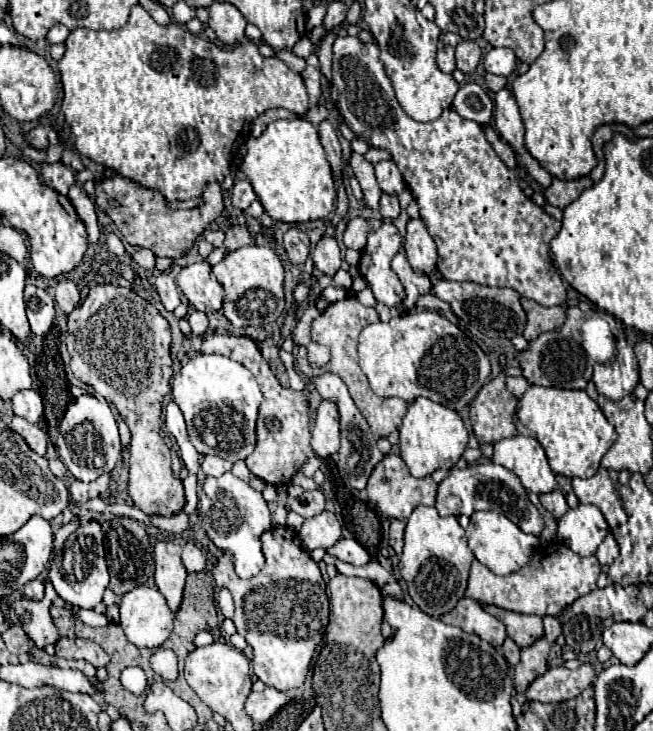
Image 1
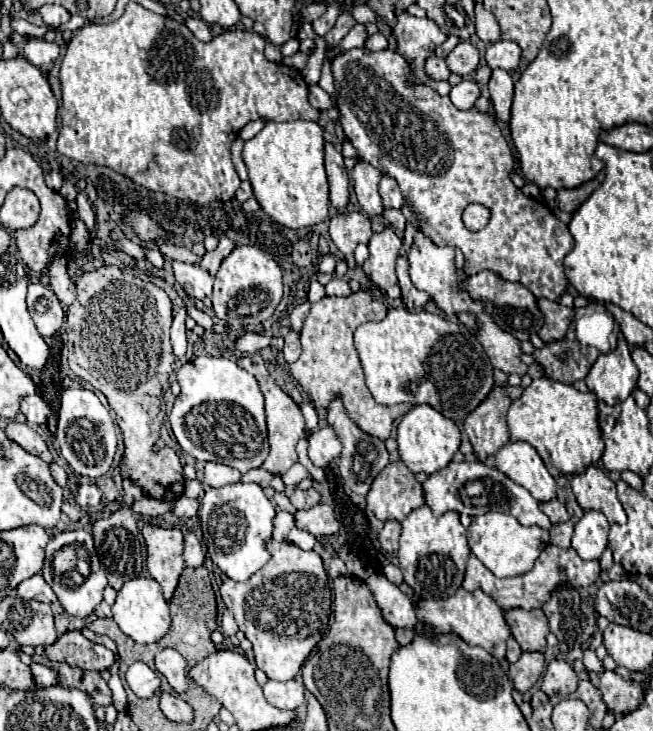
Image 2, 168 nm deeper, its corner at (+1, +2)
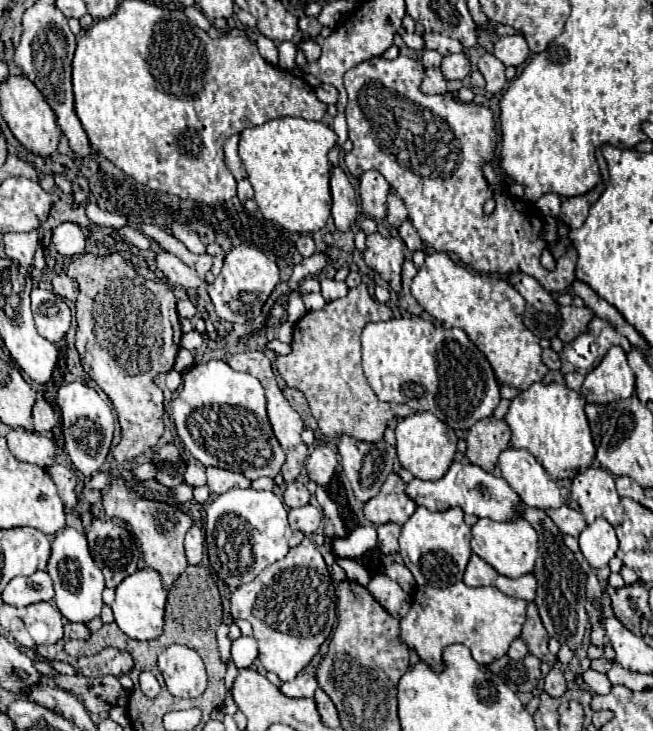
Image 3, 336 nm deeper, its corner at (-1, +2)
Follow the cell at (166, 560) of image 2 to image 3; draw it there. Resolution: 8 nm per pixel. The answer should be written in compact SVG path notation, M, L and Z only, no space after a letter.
M112 479L102 499L104 499L104 513L112 519L114 517L122 519L132 527L132 533L140 541L144 563L160 573L164 587L170 587L180 577L180 573L188 567L184 555L184 535L192 527L192 519L176 505L144 499L134 489L126 487L124 479Z

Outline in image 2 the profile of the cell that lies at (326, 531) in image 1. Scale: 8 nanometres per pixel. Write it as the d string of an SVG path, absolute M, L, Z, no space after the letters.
M320 503L306 511L298 511L294 521L298 529L304 529L314 537L330 537L336 535L340 529L340 521L336 519L334 509L326 503Z

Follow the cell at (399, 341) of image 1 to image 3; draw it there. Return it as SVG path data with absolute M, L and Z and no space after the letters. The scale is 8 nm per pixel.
M422 317L390 319L380 323L368 323L362 331L362 367L364 375L380 401L406 403L414 411L434 413L440 421L454 431L466 431L476 421L490 417L500 403L500 387L488 359L476 349L462 329L442 329L434 321Z

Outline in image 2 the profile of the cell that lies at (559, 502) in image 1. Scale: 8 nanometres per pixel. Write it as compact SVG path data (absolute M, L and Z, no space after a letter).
M552 499L552 501L546 501L546 503L540 503L540 509L550 517L552 523L570 521L570 515L568 515L564 503L560 503L558 499Z

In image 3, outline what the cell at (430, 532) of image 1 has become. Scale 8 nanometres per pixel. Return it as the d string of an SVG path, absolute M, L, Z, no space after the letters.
M418 507L416 513L402 525L400 531L400 555L406 567L412 571L418 585L448 587L462 579L466 563L472 555L471 528L464 522L464 513L458 507L446 511L428 511Z

